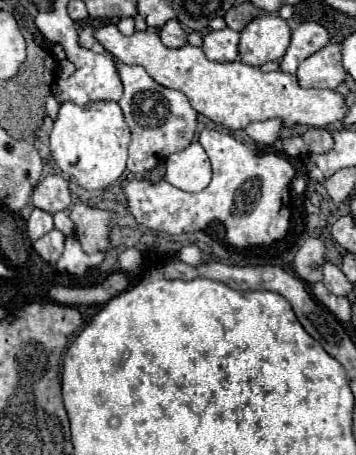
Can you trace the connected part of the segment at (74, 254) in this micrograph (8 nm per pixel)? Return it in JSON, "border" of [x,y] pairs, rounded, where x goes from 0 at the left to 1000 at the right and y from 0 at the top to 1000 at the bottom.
{"border":[[[188,525],[183,534],[183,552],[171,560],[171,569],[160,574],[160,591],[177,600],[199,600],[199,604],[233,604],[244,591],[272,587],[289,574],[295,556],[261,556],[244,560],[233,547],[211,547],[205,525]]]}

